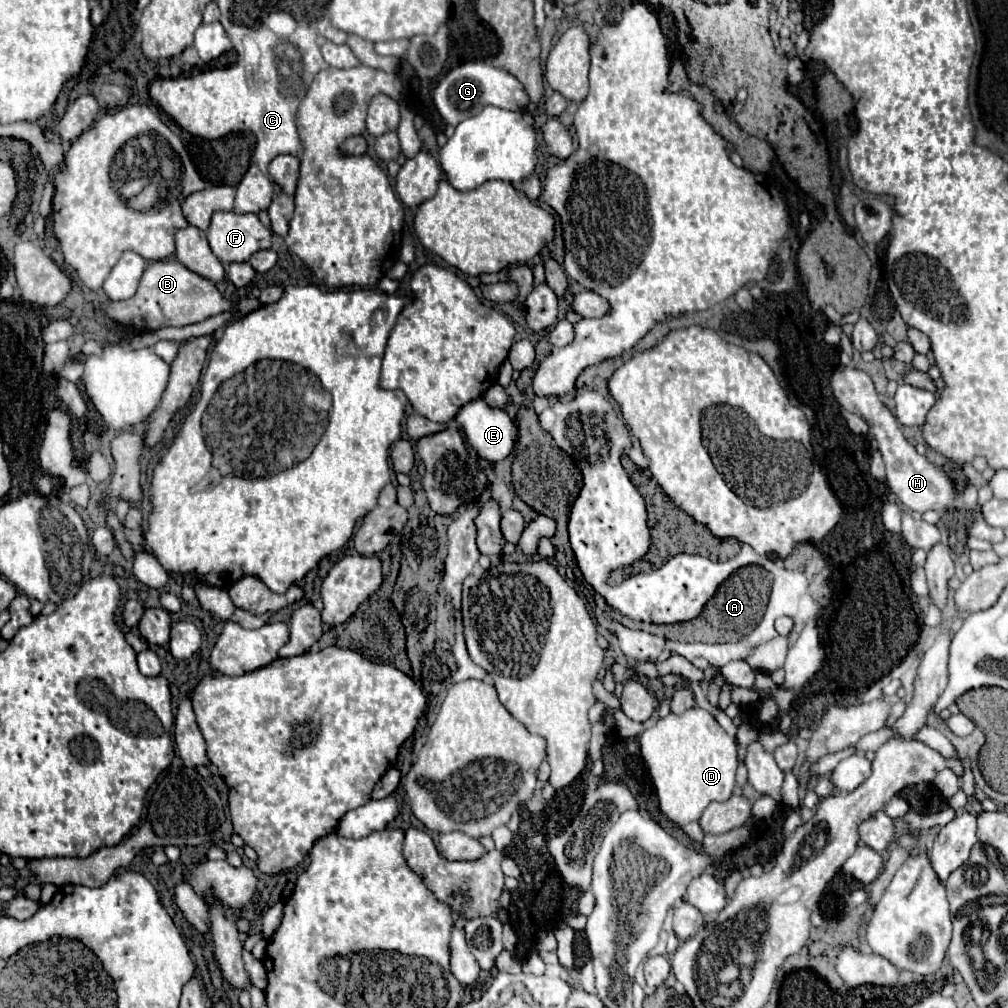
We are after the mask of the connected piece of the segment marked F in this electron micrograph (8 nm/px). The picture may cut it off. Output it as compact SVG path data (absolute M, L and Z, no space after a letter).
M216 212L208 228L208 242L222 264L248 262L258 250L268 250L272 234L256 214Z

